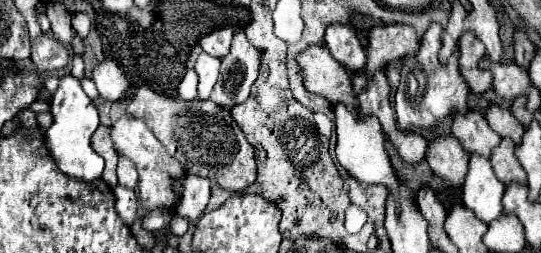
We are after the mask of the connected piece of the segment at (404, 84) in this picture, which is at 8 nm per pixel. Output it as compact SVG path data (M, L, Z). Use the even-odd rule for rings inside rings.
M432 23L420 39L420 49L416 57L406 57L402 61L402 71L400 71L402 77L400 77L398 91L394 95L394 111L396 111L396 119L402 131L428 129L456 111L466 113L468 85L458 69L458 47L450 55L448 63L442 65L438 59L440 35L442 35L440 23Z

